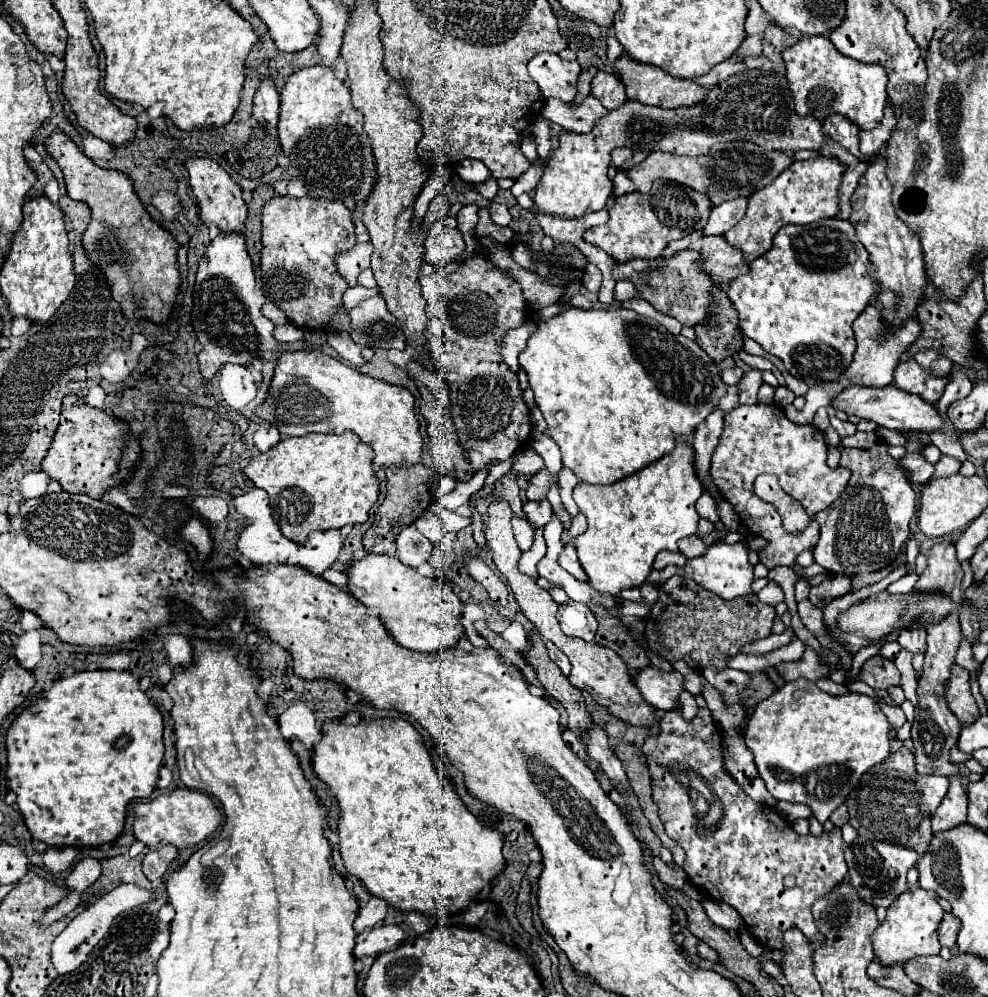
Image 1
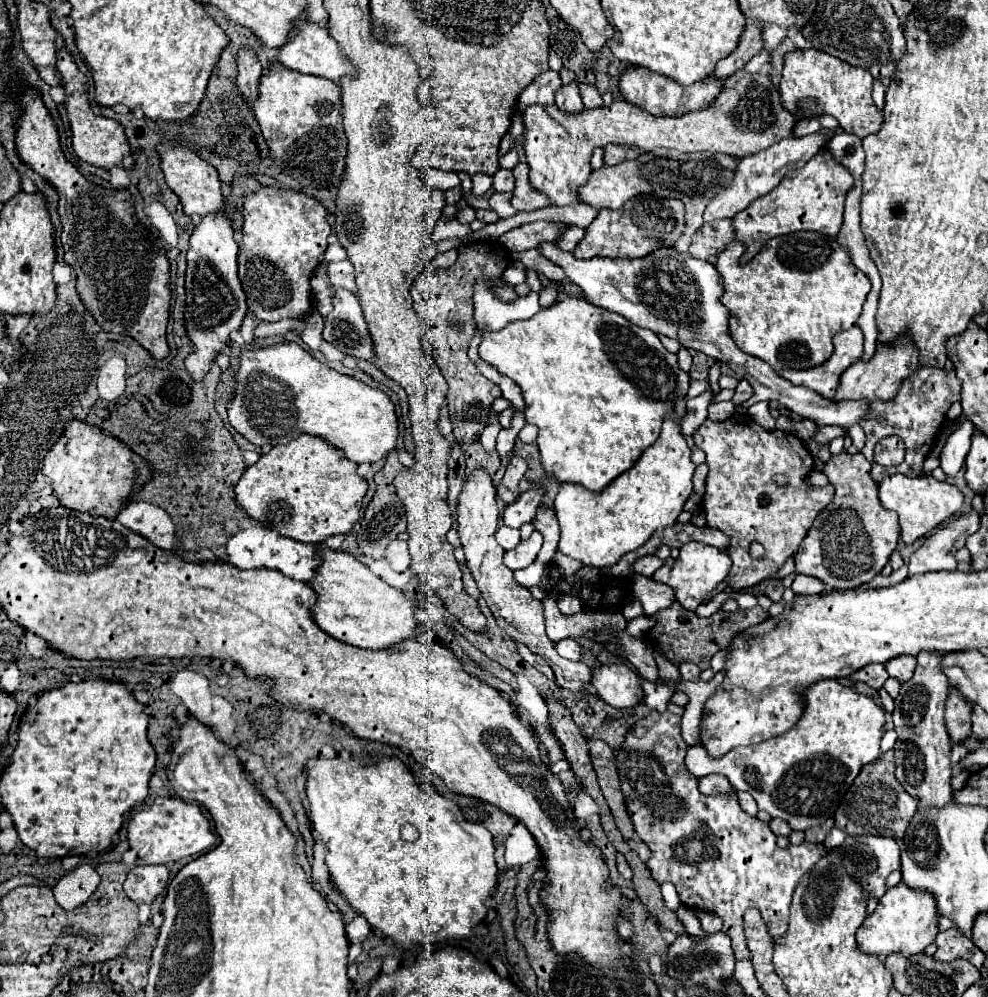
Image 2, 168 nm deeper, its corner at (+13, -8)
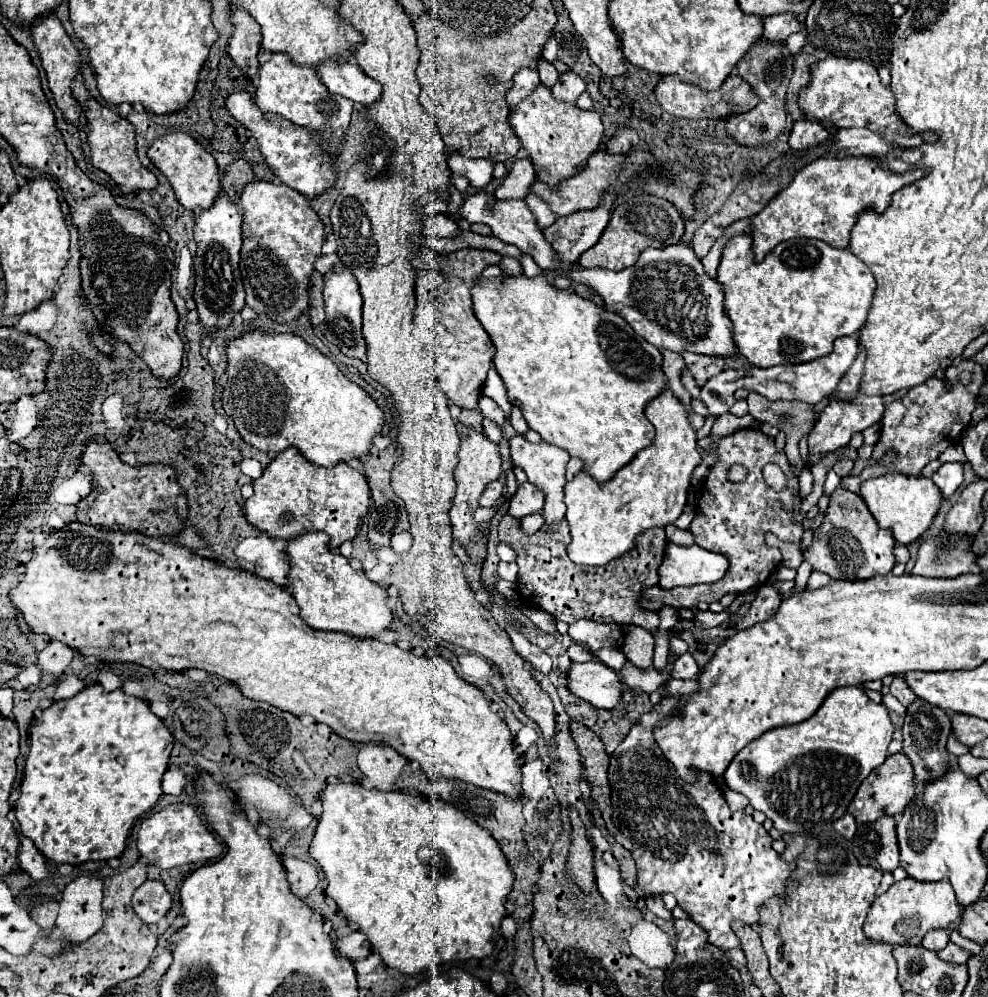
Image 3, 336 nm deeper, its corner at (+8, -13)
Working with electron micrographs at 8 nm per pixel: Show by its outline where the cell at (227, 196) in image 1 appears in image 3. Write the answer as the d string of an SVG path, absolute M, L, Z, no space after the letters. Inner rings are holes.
M172 132L166 134L148 148L150 162L170 180L180 204L188 210L202 210L210 208L220 192L220 180L218 180L218 164L212 158L210 152L206 152L190 134L184 132Z

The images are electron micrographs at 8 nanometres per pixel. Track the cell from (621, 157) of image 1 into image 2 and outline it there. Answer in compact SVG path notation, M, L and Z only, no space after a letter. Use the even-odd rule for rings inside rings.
M607 145L603 149L605 165L617 165L617 163L623 163L623 161L629 161L629 159L637 159L637 155L639 155L639 149L635 149L635 147Z

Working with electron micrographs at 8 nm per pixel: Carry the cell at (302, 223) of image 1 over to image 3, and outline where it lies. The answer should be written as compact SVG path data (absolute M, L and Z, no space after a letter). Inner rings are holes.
M254 180L246 184L240 196L240 204L244 208L244 222L242 222L244 244L240 250L240 256L242 256L240 272L242 272L244 290L246 290L246 304L256 314L268 314L280 324L292 322L308 308L308 282L314 270L314 262L322 254L320 250L324 244L324 226L318 214L310 208L310 202L302 194L294 192L292 188L286 188L284 184Z

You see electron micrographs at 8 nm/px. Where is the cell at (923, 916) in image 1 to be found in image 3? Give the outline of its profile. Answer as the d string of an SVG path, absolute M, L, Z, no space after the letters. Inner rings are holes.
M904 878L900 882L894 882L884 894L874 898L864 922L864 934L874 942L886 942L892 946L902 946L902 944L916 946L922 942L922 936L928 930L952 926L958 918L960 918L960 908L948 880L922 884L918 880Z

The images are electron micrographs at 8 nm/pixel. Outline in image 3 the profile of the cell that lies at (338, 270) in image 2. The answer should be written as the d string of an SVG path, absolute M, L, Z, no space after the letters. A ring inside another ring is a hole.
M322 254L322 256L314 262L314 266L316 266L316 270L318 270L320 274L328 274L336 262L338 262L338 256L336 256L336 254L328 254L328 256Z

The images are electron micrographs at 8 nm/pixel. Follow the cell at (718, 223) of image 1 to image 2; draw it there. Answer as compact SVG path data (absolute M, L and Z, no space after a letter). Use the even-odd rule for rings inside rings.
M819 131L815 135L805 135L805 137L791 135L791 137L775 143L773 147L761 151L761 153L755 153L751 157L741 159L733 183L725 191L719 191L713 197L713 201L707 205L707 209L703 213L703 221L713 223L713 221L719 221L719 219L731 219L731 217L735 217L739 211L743 211L745 207L749 207L757 197L769 193L773 187L777 187L779 179L783 179L789 171L803 167L815 153L819 153L827 145L827 139L829 137L827 137L825 131Z

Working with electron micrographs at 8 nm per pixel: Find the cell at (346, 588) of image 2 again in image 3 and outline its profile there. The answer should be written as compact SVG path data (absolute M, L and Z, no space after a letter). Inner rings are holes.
M304 532L302 536L296 536L296 540L286 540L286 554L290 564L288 586L292 586L292 596L300 606L300 616L310 628L346 632L358 638L376 638L386 632L388 624L394 618L392 610L386 606L386 590L370 582L362 570L352 568L342 554L330 550L326 546L326 536L322 532Z

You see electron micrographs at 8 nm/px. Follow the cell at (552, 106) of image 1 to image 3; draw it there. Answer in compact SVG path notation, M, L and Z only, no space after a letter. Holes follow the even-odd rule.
M568 70L568 72L560 74L558 84L554 84L554 86L552 86L552 94L554 94L554 96L558 96L558 100L570 102L570 104L574 104L574 102L576 102L576 98L578 98L584 90L586 90L584 80L582 80L578 74L574 74L572 70Z

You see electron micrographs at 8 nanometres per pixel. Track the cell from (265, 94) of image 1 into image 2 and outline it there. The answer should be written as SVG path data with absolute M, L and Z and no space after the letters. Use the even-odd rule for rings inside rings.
M241 51L237 55L237 69L239 69L239 75L237 75L237 87L243 95L243 99L253 107L253 103L257 101L257 89L259 89L259 81L261 81L261 63L259 59L255 57L253 51Z

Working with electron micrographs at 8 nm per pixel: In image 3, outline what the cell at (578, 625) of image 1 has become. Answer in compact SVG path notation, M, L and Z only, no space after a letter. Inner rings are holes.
M572 644L568 648L568 654L570 654L572 662L588 662L592 658L592 654L588 652L588 648L582 646L582 644Z

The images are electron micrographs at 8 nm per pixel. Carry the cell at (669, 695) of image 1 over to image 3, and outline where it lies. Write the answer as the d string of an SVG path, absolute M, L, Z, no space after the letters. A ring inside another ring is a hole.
M590 660L586 664L570 664L566 670L568 690L570 694L590 702L596 708L614 708L620 698L620 680L612 668L598 660Z

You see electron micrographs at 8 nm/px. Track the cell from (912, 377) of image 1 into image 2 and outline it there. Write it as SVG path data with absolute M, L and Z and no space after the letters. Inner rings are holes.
M919 367L917 371L913 371L913 375L909 375L903 381L901 389L897 391L897 395L891 401L873 401L869 405L871 413L869 413L867 421L863 421L863 431L867 435L863 455L871 461L871 465L873 465L871 475L877 483L895 473L903 473L909 477L921 475L923 461L931 451L935 433L937 433L939 425L943 423L949 405L959 401L959 393L961 393L961 381L955 377L955 371L947 373L937 367ZM887 435L897 435L905 443L905 461L901 465L885 467L885 465L879 465L873 461L873 447L877 445L877 439L883 439Z

